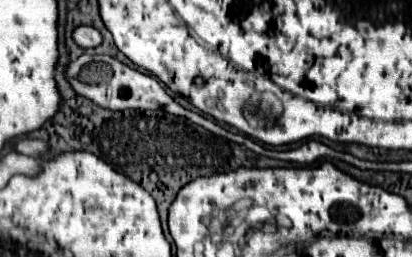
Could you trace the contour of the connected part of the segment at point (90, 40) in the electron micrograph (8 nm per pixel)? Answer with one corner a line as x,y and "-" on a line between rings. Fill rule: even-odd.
77,27
77,29
73,31
73,39
75,39
75,43
77,43
79,47
83,47
83,49
99,47
101,41
103,41
101,33
99,33
95,27

